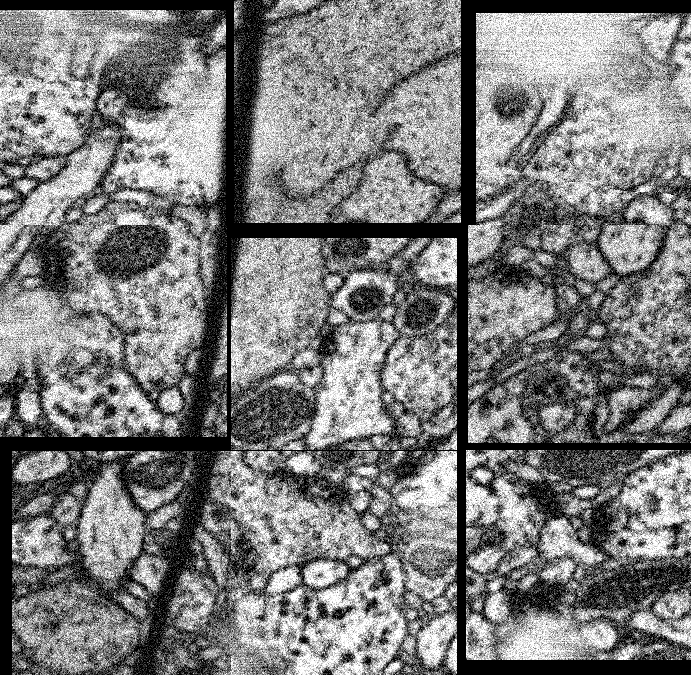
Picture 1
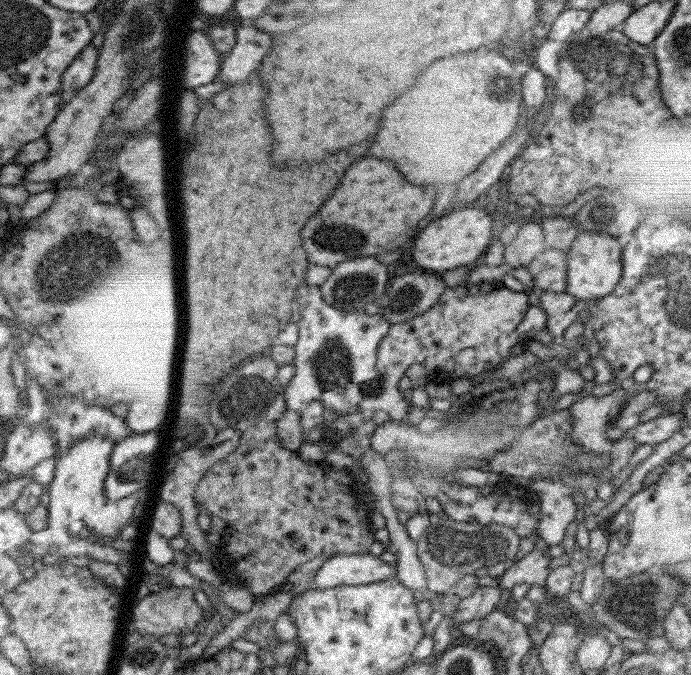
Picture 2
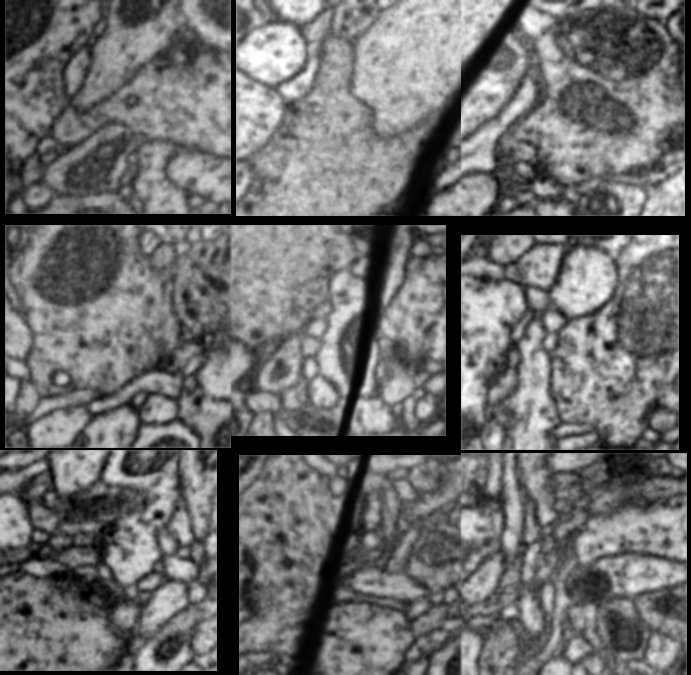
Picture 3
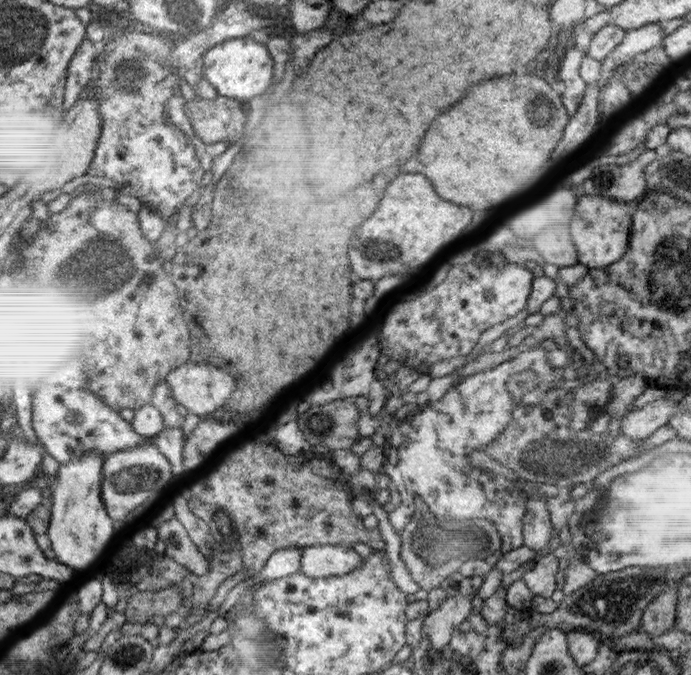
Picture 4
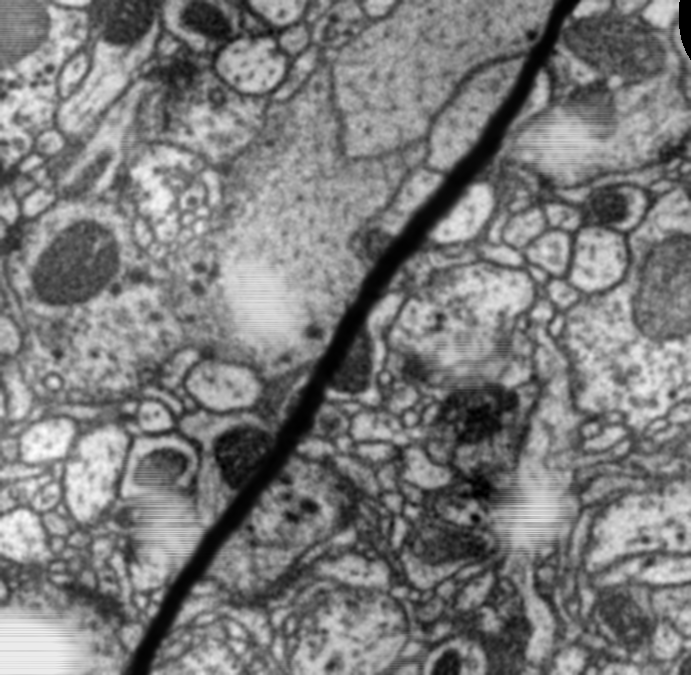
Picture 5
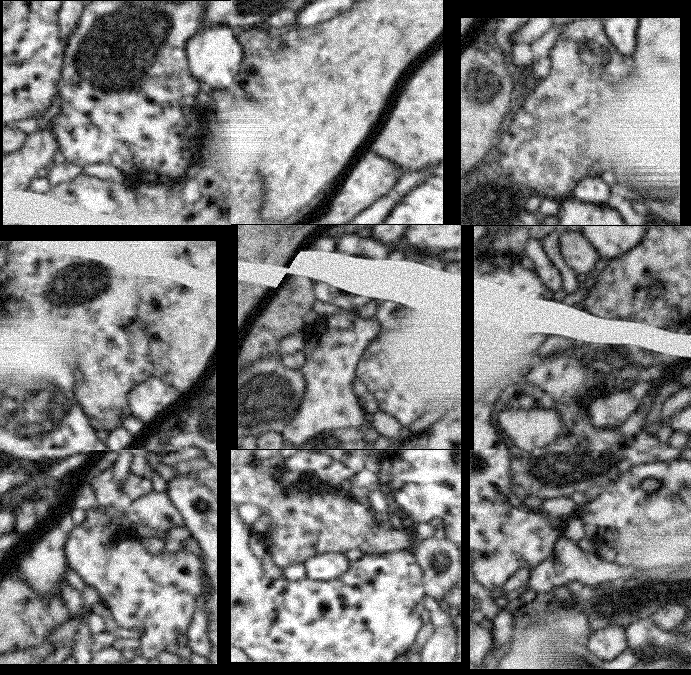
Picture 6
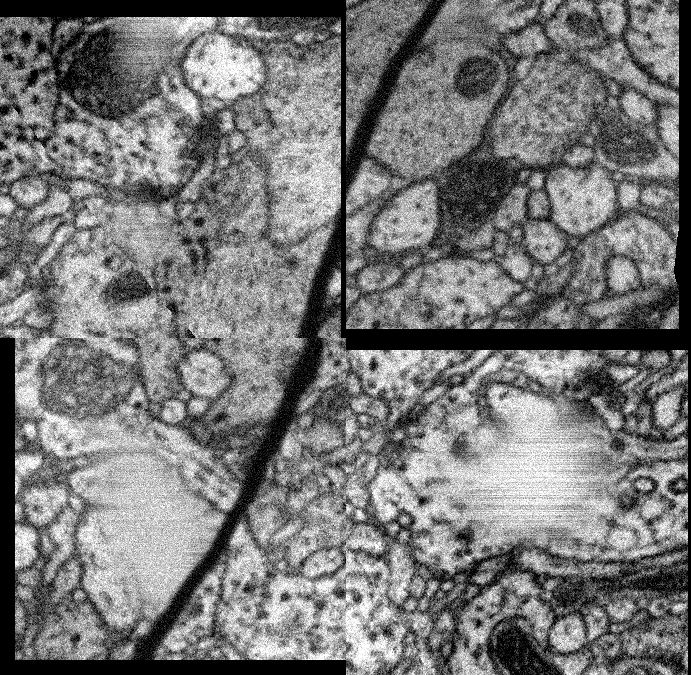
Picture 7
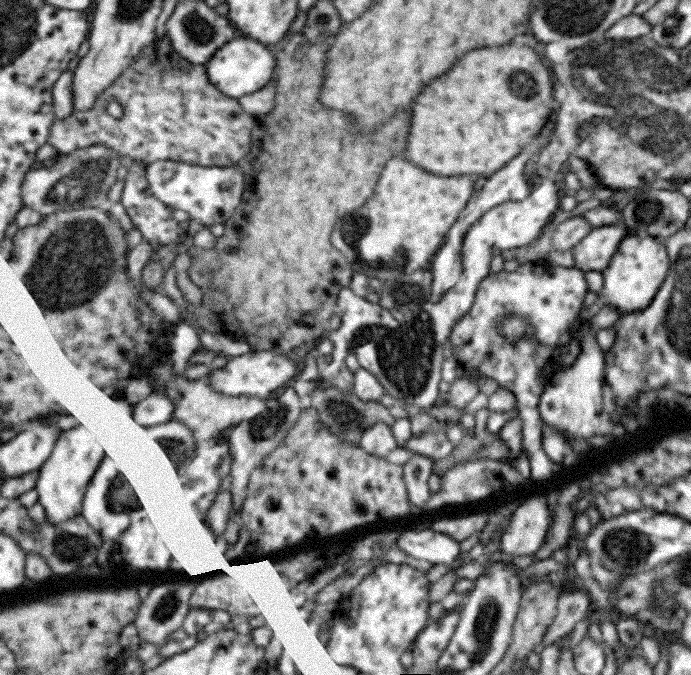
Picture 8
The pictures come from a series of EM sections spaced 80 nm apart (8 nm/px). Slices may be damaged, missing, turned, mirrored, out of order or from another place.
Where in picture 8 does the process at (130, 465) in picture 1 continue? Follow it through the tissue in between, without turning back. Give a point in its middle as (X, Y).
(126, 506)

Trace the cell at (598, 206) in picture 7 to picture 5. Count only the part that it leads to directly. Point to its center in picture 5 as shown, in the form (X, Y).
(601, 257)

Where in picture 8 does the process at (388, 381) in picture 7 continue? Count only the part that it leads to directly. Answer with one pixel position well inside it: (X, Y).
(551, 299)

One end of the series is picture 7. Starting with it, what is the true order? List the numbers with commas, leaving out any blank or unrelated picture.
7, 6, 1, 4, 2, 5, 3, 8

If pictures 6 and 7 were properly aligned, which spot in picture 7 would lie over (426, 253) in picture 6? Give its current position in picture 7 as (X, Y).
(396, 251)

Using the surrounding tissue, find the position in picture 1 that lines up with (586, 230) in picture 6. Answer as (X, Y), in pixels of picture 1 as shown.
(601, 241)

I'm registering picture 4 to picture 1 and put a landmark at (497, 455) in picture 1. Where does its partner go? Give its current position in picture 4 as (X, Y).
(476, 452)

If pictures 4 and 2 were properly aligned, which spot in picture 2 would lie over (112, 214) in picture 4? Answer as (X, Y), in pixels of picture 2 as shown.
(104, 210)

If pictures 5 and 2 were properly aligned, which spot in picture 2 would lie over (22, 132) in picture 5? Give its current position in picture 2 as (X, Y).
(19, 137)

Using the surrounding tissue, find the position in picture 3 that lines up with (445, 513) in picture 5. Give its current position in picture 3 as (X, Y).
(454, 521)

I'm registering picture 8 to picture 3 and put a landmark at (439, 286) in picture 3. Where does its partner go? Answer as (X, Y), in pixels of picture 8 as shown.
(506, 304)

